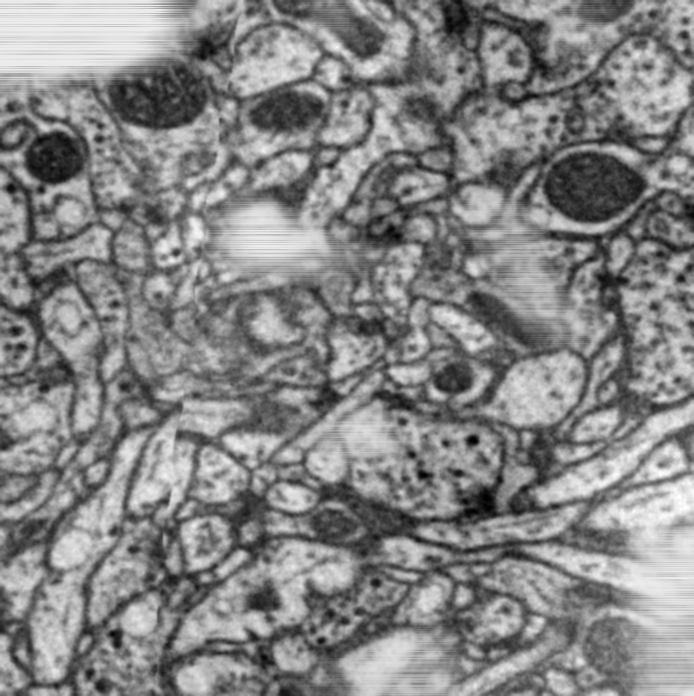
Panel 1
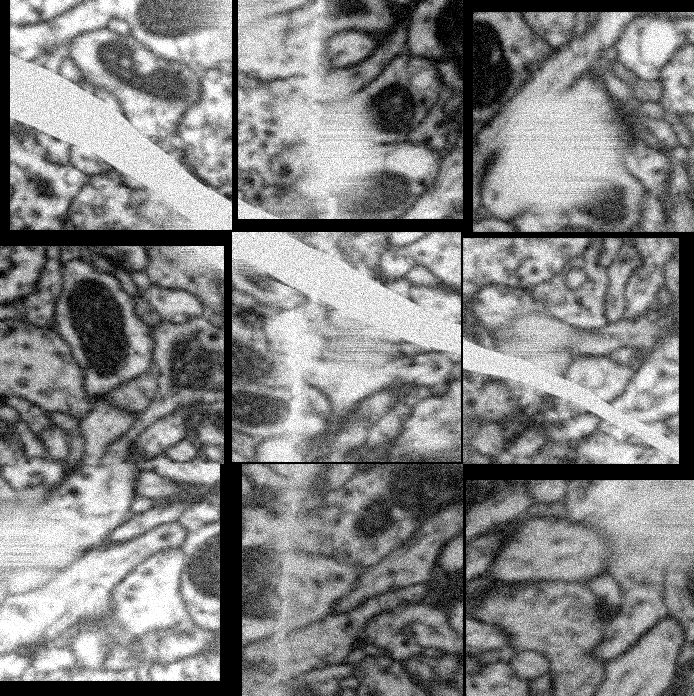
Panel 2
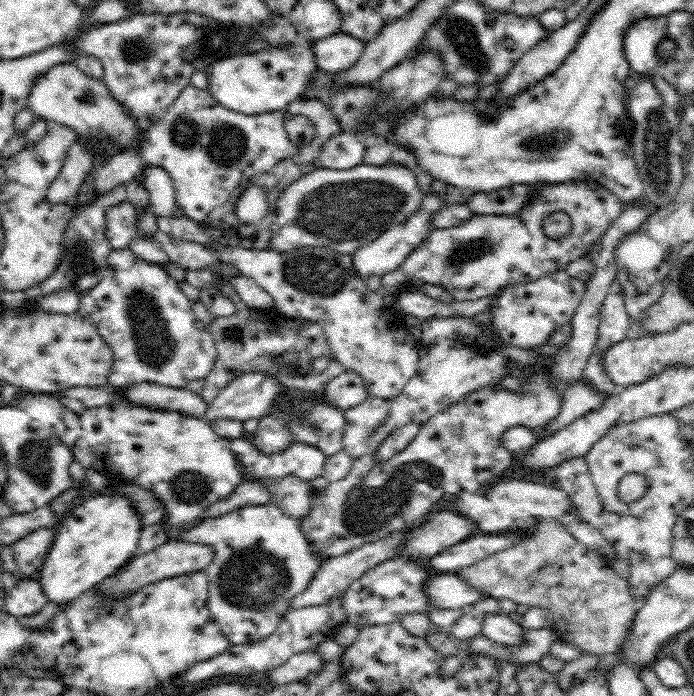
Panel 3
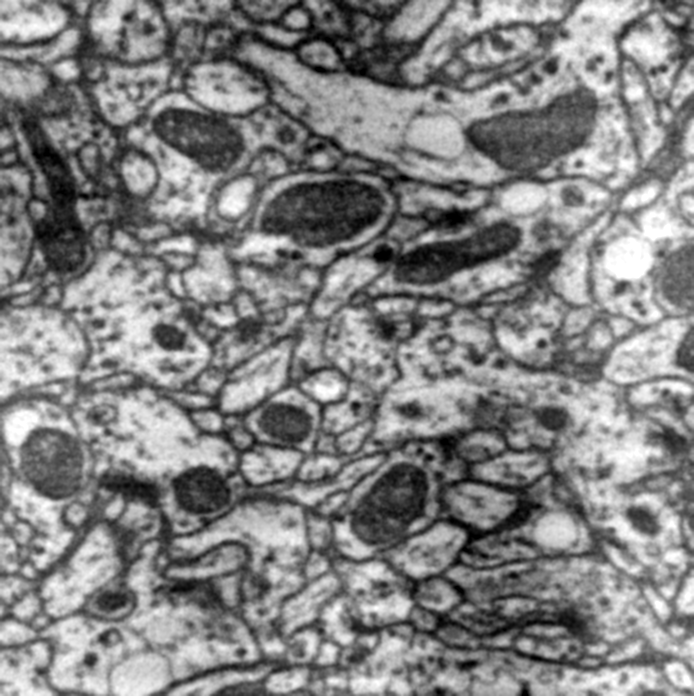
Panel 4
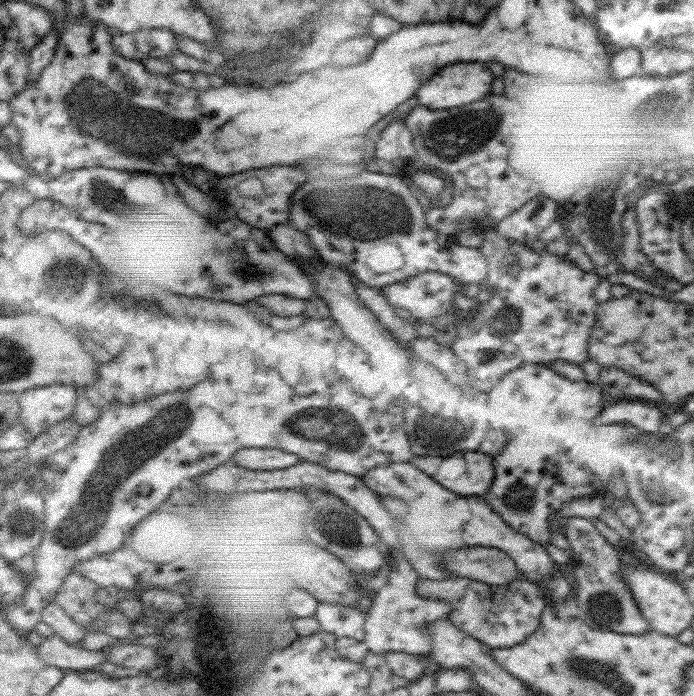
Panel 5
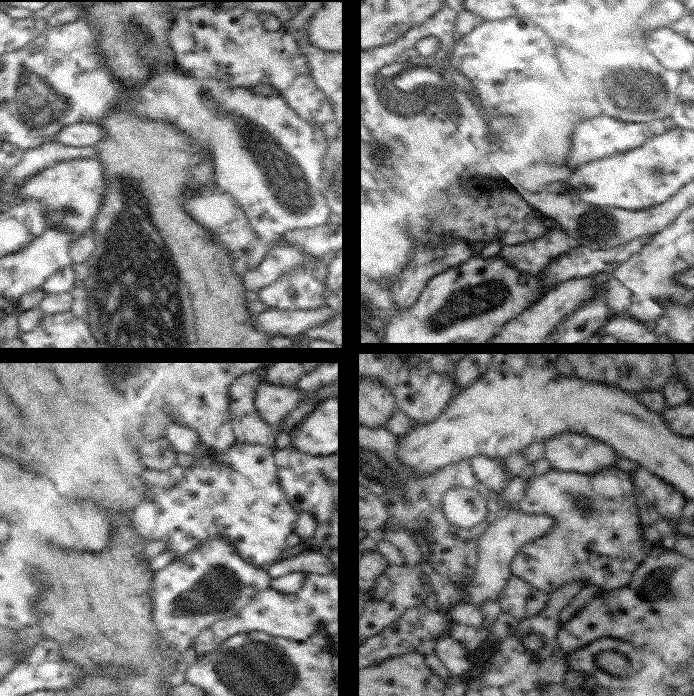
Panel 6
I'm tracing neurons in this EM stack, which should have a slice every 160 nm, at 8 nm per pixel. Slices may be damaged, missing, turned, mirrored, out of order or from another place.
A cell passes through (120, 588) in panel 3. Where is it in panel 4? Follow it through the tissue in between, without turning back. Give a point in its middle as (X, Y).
(225, 559)

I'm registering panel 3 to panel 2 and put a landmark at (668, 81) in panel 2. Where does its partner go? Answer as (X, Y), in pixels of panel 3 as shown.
(652, 64)

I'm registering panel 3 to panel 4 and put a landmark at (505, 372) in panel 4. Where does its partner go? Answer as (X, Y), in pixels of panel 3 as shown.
(519, 373)

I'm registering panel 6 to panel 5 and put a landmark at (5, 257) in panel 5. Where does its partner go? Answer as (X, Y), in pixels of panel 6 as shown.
(312, 648)

